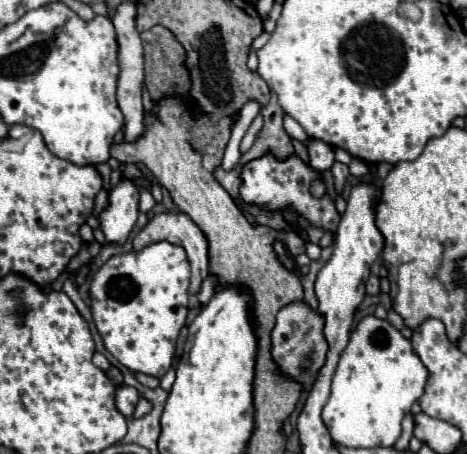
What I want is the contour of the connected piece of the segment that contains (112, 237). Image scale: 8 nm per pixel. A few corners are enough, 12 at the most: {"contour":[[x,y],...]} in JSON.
{"contour":[[124,179],[108,195],[100,229],[124,245],[138,219],[138,187]]}

